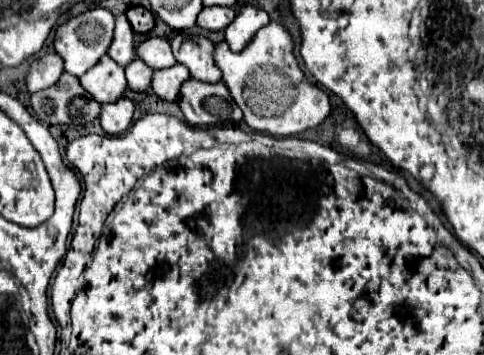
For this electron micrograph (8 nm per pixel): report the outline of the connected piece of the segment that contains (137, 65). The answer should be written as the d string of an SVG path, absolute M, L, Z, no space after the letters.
M140 58L132 60L132 64L128 64L126 68L126 80L128 80L128 88L134 92L144 92L150 88L150 80L154 70L148 68Z

